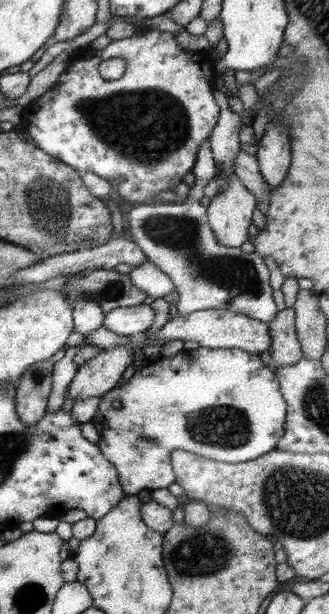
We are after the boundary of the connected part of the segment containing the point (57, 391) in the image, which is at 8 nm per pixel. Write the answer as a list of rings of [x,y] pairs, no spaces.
[[[82,340],[76,347],[69,347],[54,359],[52,377],[50,378],[50,393],[48,393],[46,398],[45,413],[50,414],[60,409],[63,400],[65,400],[66,389],[77,369],[77,366],[72,361],[72,357],[80,348],[84,348],[84,345],[87,344]]]

